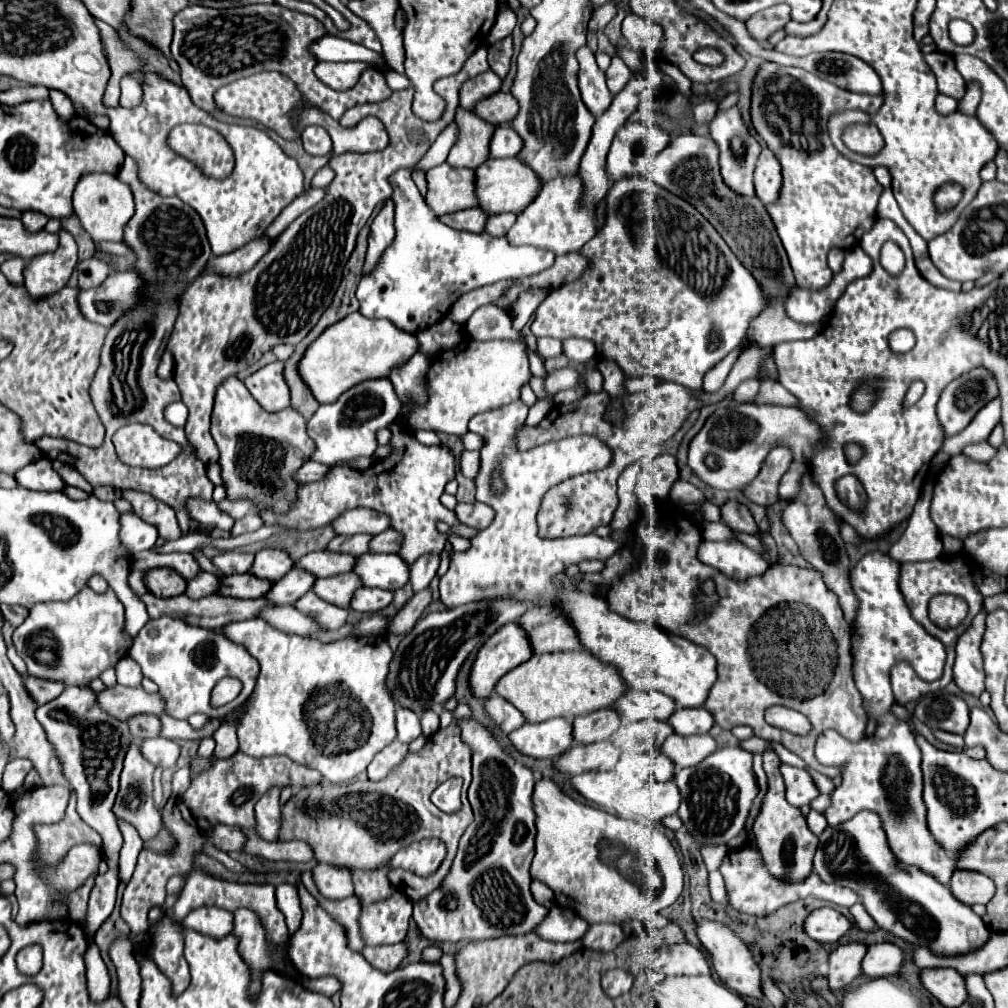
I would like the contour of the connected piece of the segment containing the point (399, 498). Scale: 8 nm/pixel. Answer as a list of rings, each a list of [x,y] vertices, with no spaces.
[[[393,422],[391,426],[391,432],[393,432],[393,438],[391,438],[391,446],[393,446],[393,454],[385,460],[379,460],[375,462],[369,470],[351,470],[351,468],[333,468],[323,480],[319,482],[311,482],[311,484],[301,484],[299,486],[299,498],[297,498],[297,504],[287,512],[287,514],[275,514],[271,510],[259,510],[259,516],[265,520],[265,524],[281,524],[281,526],[289,526],[289,528],[295,528],[295,530],[309,530],[309,528],[319,528],[319,526],[327,526],[331,524],[333,520],[337,520],[345,510],[351,510],[351,508],[373,508],[377,512],[383,512],[391,518],[391,526],[395,530],[399,530],[405,540],[403,540],[403,546],[401,546],[401,552],[399,556],[413,564],[419,556],[423,554],[429,554],[429,552],[443,552],[443,546],[445,546],[445,534],[437,532],[435,528],[435,522],[437,520],[443,520],[449,524],[451,532],[457,534],[457,536],[463,536],[467,540],[471,540],[473,536],[477,536],[477,528],[469,528],[465,524],[461,524],[455,516],[453,510],[447,510],[441,502],[439,502],[439,496],[443,494],[443,486],[455,478],[455,454],[443,446],[425,446],[419,444],[415,440],[415,436],[411,434],[411,430],[403,424],[403,422]]]

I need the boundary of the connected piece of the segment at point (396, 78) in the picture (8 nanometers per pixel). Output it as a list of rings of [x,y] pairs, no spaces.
[[[389,70],[389,72],[385,74],[385,78],[387,78],[387,84],[389,84],[391,90],[399,90],[399,88],[409,88],[409,86],[411,86],[409,78],[403,76],[403,74],[397,74],[395,70]]]

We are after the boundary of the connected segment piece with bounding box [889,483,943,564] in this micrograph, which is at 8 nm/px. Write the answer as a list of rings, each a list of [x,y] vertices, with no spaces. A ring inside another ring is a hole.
[[[933,483],[924,485],[905,532],[889,550],[889,556],[899,564],[930,561],[943,552],[941,536],[929,514],[933,488]]]

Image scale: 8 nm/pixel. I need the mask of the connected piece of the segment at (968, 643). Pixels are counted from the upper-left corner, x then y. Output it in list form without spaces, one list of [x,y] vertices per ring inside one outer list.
[[[981,610],[969,630],[965,630],[957,640],[957,658],[955,658],[955,684],[965,692],[979,696],[985,688],[985,672],[983,672],[983,660],[979,652],[979,644],[985,632],[985,612]]]

